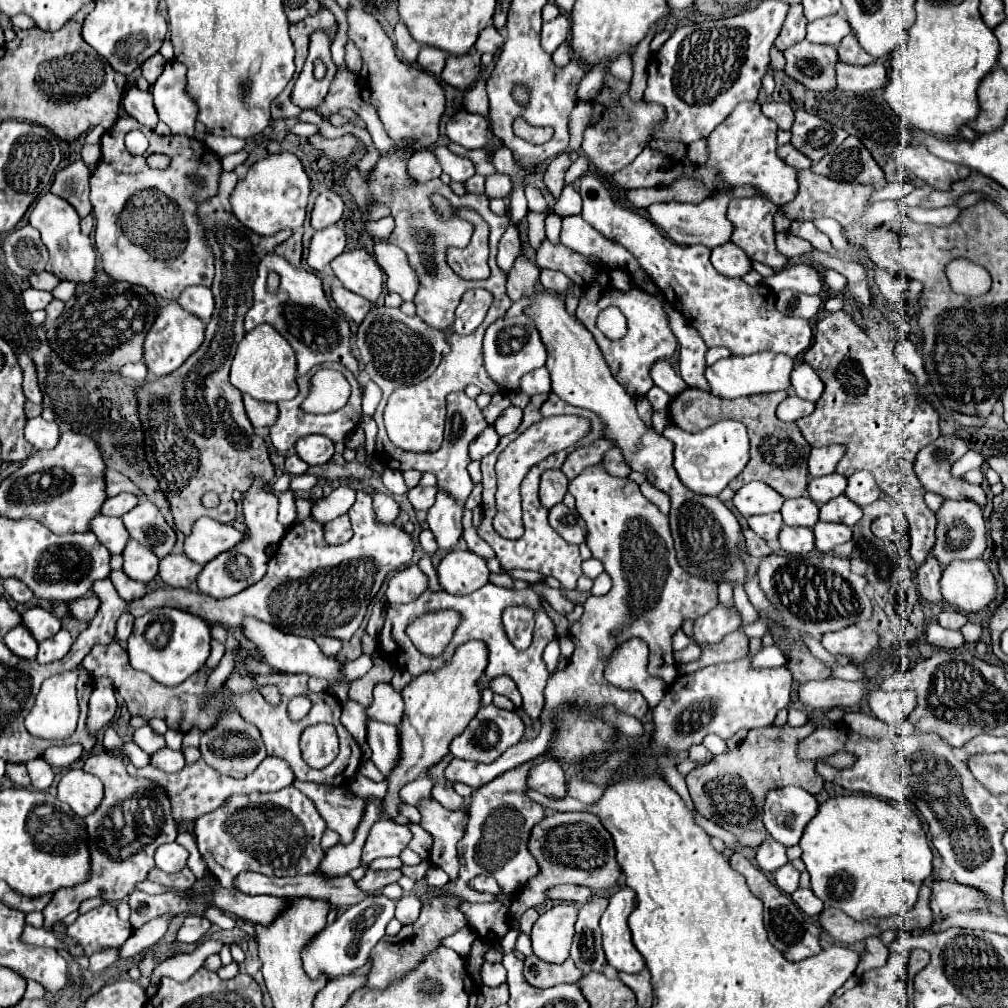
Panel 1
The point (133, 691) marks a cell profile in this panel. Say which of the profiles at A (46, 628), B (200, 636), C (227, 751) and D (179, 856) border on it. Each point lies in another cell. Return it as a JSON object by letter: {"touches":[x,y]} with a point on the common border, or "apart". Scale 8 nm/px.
{"A":"apart","B":{"touches":[151,676]},"C":{"touches":[216,719]},"D":"apart"}

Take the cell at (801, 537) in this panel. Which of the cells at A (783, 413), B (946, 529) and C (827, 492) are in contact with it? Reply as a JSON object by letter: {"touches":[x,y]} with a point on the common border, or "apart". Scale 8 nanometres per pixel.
{"A":"apart","B":"apart","C":"apart"}

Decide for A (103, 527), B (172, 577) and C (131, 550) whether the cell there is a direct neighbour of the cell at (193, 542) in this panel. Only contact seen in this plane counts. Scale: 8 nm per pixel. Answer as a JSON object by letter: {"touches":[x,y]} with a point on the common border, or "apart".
{"A":"apart","B":{"touches":[192,560]},"C":"apart"}

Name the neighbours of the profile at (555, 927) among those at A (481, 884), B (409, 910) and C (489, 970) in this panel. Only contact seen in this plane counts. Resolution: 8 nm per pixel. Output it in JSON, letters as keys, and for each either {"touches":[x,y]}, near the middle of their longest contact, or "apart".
{"A":"apart","B":"apart","C":"apart"}

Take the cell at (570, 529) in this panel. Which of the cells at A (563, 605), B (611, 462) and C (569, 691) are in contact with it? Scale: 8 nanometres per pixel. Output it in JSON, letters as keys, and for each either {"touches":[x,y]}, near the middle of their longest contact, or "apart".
{"A":"apart","B":"apart","C":{"touches":[583,521]}}

